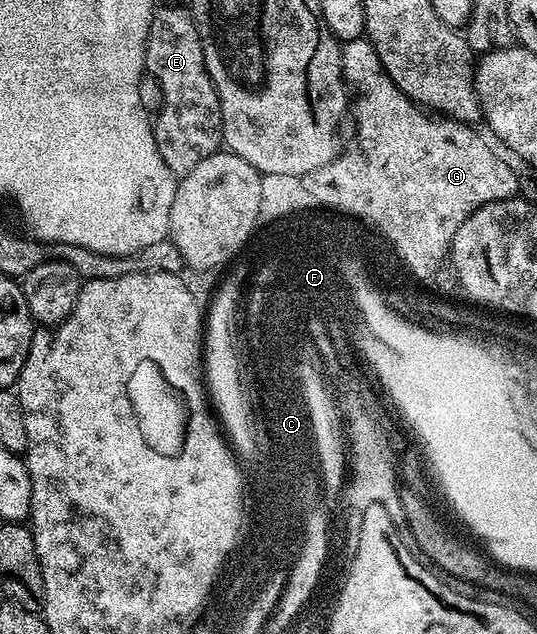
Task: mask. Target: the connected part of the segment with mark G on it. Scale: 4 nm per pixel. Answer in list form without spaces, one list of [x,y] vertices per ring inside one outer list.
[[[361,36],[355,38],[353,42],[343,43],[340,48],[340,59],[342,60],[344,80],[355,91],[354,101],[350,106],[350,114],[351,117],[356,117],[354,119],[354,125],[360,129],[360,142],[364,142],[364,154],[368,154],[368,166],[372,166],[372,186],[364,186],[363,212],[372,214],[372,218],[376,218],[376,228],[382,228],[387,230],[388,234],[391,234],[391,237],[395,239],[393,246],[400,246],[400,250],[404,250],[404,257],[408,258],[408,265],[412,266],[413,270],[416,270],[417,273],[422,272],[424,274],[435,275],[442,267],[446,252],[452,249],[452,241],[458,232],[458,228],[462,228],[462,224],[468,218],[466,212],[474,213],[478,209],[478,204],[482,204],[482,196],[486,196],[491,202],[496,202],[496,196],[510,198],[510,192],[518,192],[514,189],[514,182],[518,182],[518,180],[512,180],[510,178],[510,172],[514,168],[506,168],[506,164],[500,168],[500,164],[496,164],[496,162],[503,160],[505,155],[497,151],[492,151],[493,143],[487,137],[484,139],[476,131],[476,128],[473,128],[469,123],[455,122],[453,118],[445,118],[443,116],[431,116],[421,109],[421,107],[417,106],[416,103],[411,102],[396,87],[394,80],[390,80],[390,76],[384,71],[382,64],[378,60],[378,52],[373,48],[372,43],[368,41],[367,37]]]

